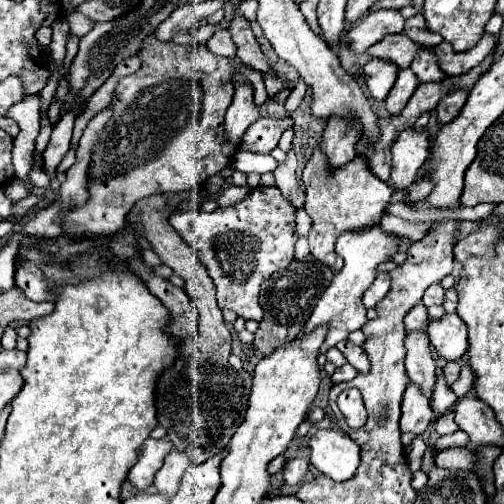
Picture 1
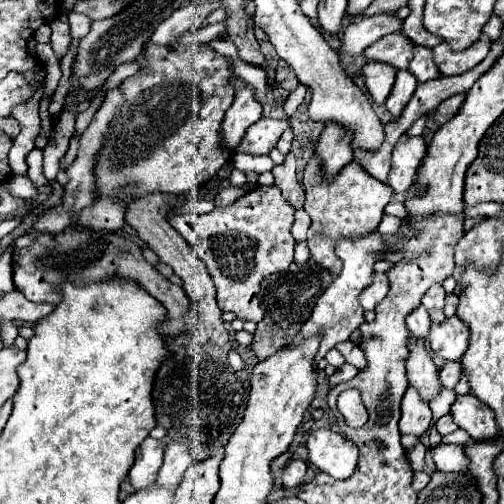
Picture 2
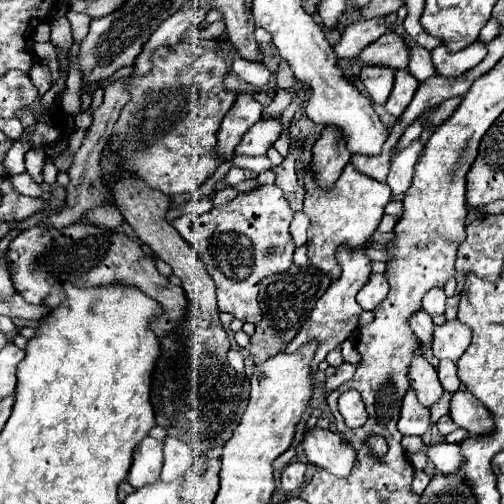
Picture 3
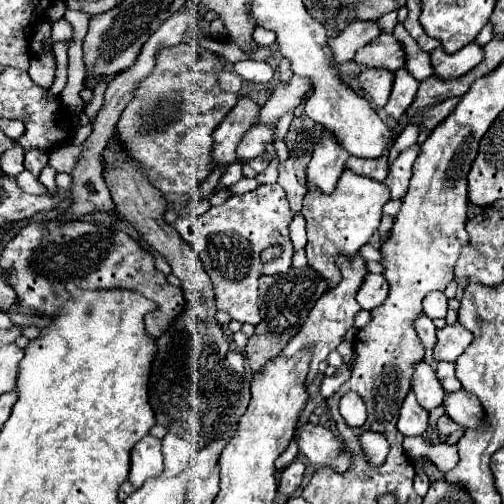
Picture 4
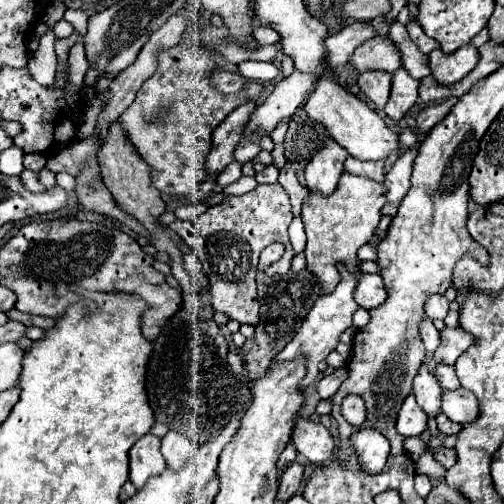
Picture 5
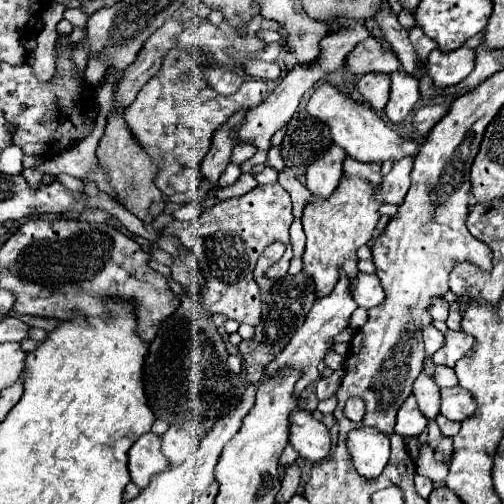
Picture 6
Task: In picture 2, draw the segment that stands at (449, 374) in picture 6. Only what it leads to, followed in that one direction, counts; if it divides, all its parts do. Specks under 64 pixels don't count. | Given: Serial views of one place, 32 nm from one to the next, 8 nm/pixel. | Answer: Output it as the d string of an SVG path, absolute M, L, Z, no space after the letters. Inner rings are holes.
M448 362L446 364L446 372L444 372L444 366L440 370L440 382L444 386L454 386L458 382L458 362Z

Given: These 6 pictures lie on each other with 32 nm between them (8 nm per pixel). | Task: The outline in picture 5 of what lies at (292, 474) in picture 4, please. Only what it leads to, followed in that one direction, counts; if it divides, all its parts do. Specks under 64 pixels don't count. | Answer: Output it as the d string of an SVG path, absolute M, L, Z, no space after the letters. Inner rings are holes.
M292 462L292 464L284 470L284 474L282 474L282 478L280 478L278 500L286 502L286 500L290 500L290 498L298 492L300 482L302 482L302 474L304 474L304 466L302 466L300 462Z

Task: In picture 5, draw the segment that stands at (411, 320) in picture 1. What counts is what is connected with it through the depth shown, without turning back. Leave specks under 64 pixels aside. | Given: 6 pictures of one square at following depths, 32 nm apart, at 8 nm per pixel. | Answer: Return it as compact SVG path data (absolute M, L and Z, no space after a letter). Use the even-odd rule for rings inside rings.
M422 320L420 324L418 324L418 332L420 332L420 338L422 338L422 342L424 342L424 346L426 346L426 352L434 352L434 348L438 348L438 344L440 344L440 336L438 336L438 330L434 328L434 324L432 324L432 320Z

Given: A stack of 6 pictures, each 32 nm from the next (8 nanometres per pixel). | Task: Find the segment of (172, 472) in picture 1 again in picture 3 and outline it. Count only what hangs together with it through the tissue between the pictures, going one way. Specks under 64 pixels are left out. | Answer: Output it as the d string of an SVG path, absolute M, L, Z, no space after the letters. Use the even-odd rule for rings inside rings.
M168 438L164 442L164 466L160 472L162 482L174 482L178 480L188 466L192 464L192 450L182 440Z

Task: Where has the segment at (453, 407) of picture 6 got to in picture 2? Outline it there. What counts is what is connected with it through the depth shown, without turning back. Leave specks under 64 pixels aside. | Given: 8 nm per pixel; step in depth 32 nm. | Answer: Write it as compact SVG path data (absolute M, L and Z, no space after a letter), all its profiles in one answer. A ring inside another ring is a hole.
M464 394L458 396L456 402L452 404L452 416L454 422L466 430L472 438L472 442L486 442L486 440L496 440L500 436L500 428L494 420L494 412L476 396Z

